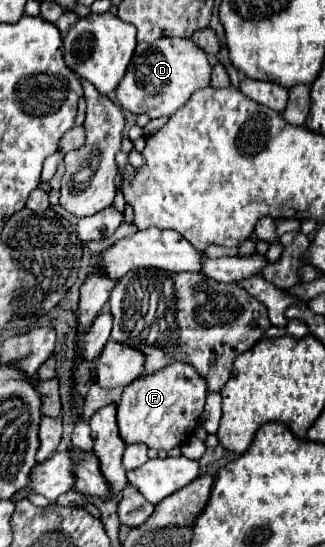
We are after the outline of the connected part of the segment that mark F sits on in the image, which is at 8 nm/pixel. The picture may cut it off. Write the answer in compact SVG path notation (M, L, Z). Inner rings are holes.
M172 363L154 375L138 377L124 387L122 399L116 405L118 429L126 445L144 443L156 451L170 451L182 445L200 423L206 403L206 381L192 369L192 365Z

